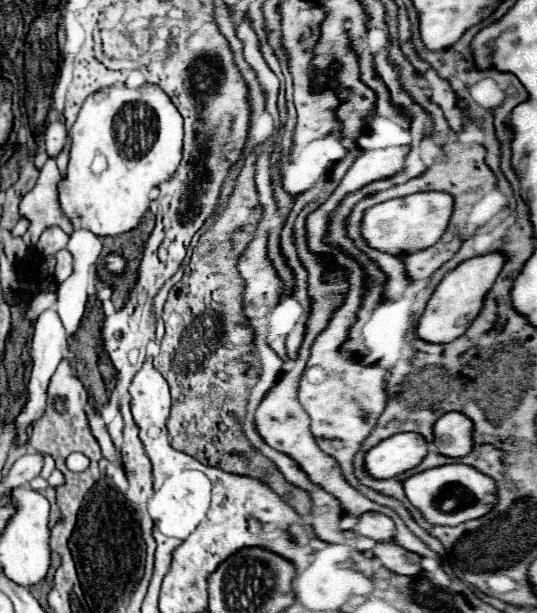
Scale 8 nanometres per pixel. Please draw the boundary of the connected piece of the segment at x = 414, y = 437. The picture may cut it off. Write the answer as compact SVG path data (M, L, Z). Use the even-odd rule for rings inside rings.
M394 434L366 454L366 470L376 478L392 478L418 466L426 454L428 442L420 434Z

